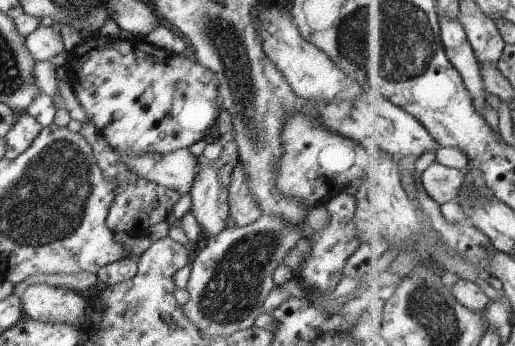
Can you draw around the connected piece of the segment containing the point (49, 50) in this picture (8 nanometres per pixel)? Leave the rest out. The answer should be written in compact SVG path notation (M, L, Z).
M39 25L32 33L24 36L24 46L32 56L33 61L44 61L57 56L63 51L61 36L53 25Z

